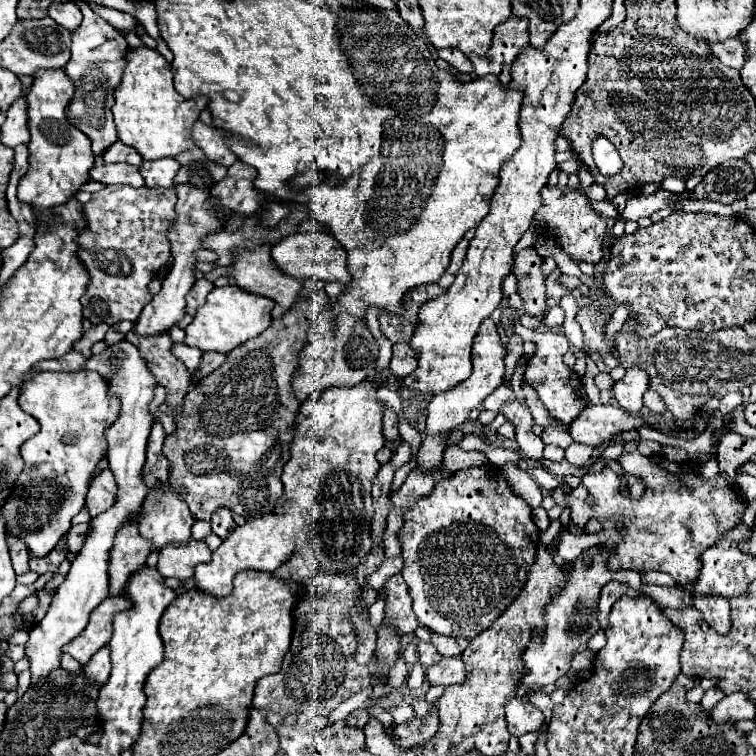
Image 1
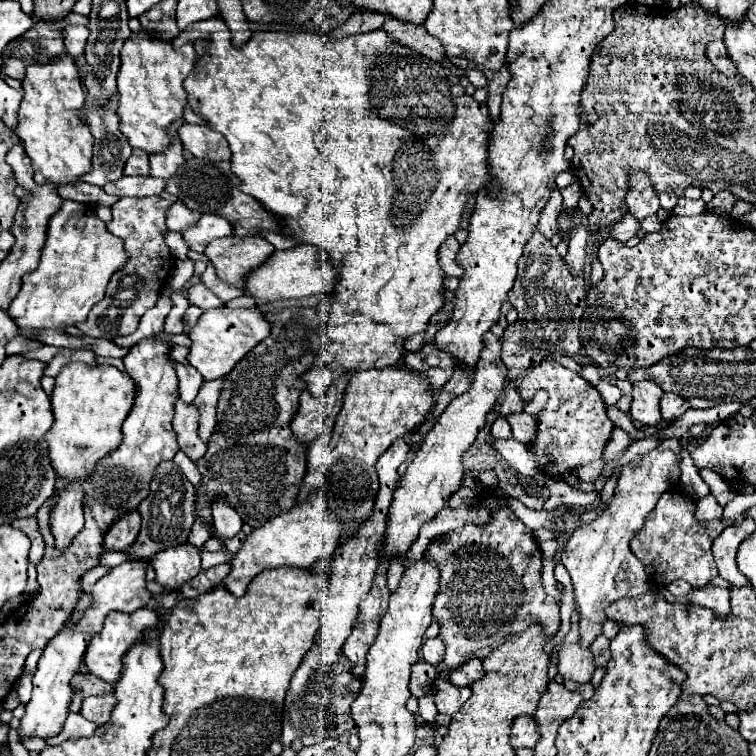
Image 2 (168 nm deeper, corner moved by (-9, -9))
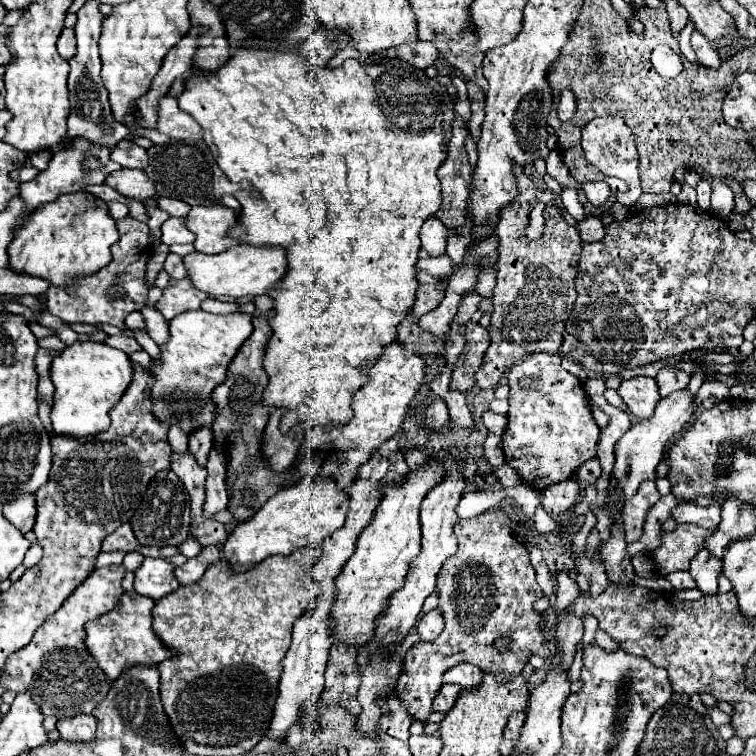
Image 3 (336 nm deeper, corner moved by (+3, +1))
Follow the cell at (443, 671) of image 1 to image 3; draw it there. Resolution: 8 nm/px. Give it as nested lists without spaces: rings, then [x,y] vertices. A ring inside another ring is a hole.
[[[444,683],[438,691],[438,695],[434,697],[434,705],[432,709],[434,711],[440,711],[440,713],[448,713],[450,707],[454,705],[456,697],[460,693],[460,685],[452,685],[452,683]]]

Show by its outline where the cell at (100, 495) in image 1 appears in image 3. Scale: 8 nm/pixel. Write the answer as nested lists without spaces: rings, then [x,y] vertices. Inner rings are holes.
[[[130,523],[120,525],[114,533],[110,533],[110,535],[102,541],[102,551],[116,551],[116,549],[122,549],[122,551],[126,551],[126,553],[140,549],[140,543],[136,541],[136,537],[134,537],[134,533],[132,533]]]

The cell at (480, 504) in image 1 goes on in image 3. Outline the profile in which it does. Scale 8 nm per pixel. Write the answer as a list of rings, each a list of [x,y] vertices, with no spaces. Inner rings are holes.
[[[504,509],[488,511],[474,519],[460,519],[454,525],[454,533],[458,537],[458,551],[442,565],[438,573],[438,585],[436,585],[436,591],[440,597],[438,609],[442,611],[442,617],[444,617],[444,631],[434,641],[430,643],[420,641],[408,651],[404,659],[402,675],[394,691],[404,701],[404,707],[410,711],[410,715],[422,723],[426,723],[426,717],[432,713],[432,699],[436,697],[442,685],[444,671],[458,665],[460,661],[474,663],[482,671],[504,673],[510,679],[512,673],[520,673],[524,669],[528,655],[544,655],[546,639],[544,639],[544,631],[540,629],[542,613],[534,609],[534,603],[542,597],[542,589],[536,583],[534,569],[528,559],[528,549],[516,539],[512,531],[512,519],[506,515]],[[500,637],[510,639],[510,649],[504,653],[498,653],[492,647],[494,641]]]

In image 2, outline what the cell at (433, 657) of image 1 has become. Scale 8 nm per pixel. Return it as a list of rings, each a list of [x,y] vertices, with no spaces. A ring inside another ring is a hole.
[[[440,637],[426,639],[422,645],[422,657],[424,657],[424,661],[428,661],[430,665],[436,667],[440,663],[440,659],[444,657],[444,641]]]

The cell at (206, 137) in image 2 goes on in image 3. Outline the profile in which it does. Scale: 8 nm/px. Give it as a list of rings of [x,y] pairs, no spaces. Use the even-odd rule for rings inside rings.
[[[164,97],[164,101],[160,101],[158,131],[178,141],[200,141],[204,133],[202,127],[186,111],[182,111],[172,97]]]

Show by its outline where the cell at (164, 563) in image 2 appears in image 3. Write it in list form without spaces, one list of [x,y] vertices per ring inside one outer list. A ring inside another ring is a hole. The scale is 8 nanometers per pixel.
[[[146,557],[142,567],[136,571],[136,581],[134,581],[136,593],[152,599],[160,599],[166,593],[172,593],[180,585],[178,579],[174,577],[174,569],[176,565],[168,559]]]

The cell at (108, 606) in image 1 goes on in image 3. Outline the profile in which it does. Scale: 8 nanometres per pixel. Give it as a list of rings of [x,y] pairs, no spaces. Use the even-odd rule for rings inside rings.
[[[128,591],[120,597],[118,605],[110,613],[104,613],[84,625],[86,631],[84,645],[108,679],[120,677],[120,673],[128,665],[158,665],[160,661],[170,659],[174,655],[160,643],[158,637],[154,637],[152,615],[150,615],[152,607],[154,607],[152,599]]]

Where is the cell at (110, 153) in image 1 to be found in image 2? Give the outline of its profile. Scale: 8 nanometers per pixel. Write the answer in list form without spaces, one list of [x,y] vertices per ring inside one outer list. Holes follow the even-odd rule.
[[[132,151],[126,167],[124,167],[124,175],[148,175],[148,155],[144,155],[144,151]]]

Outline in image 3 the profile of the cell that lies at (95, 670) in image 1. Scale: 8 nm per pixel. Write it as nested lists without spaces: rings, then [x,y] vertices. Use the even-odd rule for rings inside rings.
[[[86,713],[58,719],[60,737],[66,741],[92,741],[96,737],[96,719]]]

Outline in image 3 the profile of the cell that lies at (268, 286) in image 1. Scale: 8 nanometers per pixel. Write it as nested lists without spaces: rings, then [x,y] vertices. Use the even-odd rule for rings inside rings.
[[[198,205],[198,207],[192,207],[192,213],[188,213],[186,219],[188,219],[188,229],[192,229],[192,233],[196,235],[194,247],[200,253],[220,253],[222,249],[230,249],[234,245],[240,245],[240,241],[230,235],[230,229],[234,229],[238,225],[238,217],[232,209],[228,209],[224,205]]]

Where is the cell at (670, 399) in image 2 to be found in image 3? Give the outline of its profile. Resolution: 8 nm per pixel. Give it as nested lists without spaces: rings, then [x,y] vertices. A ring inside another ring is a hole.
[[[664,367],[664,369],[660,369],[660,373],[656,375],[656,381],[658,381],[658,391],[660,391],[660,397],[668,397],[670,393],[684,389],[684,387],[688,385],[690,377],[688,377],[686,373],[680,373],[678,369]]]

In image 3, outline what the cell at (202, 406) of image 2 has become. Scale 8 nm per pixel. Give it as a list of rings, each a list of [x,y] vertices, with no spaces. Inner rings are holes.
[[[196,427],[188,433],[188,447],[192,455],[198,457],[200,465],[206,465],[208,453],[212,449],[212,431],[210,427]]]

